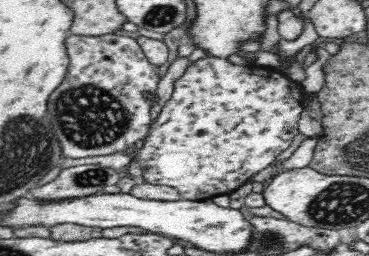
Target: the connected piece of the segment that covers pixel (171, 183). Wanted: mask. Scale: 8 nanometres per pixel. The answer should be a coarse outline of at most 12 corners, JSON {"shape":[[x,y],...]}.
{"shape":[[211,55],[174,81],[141,181],[234,192],[292,145],[280,67]]}

